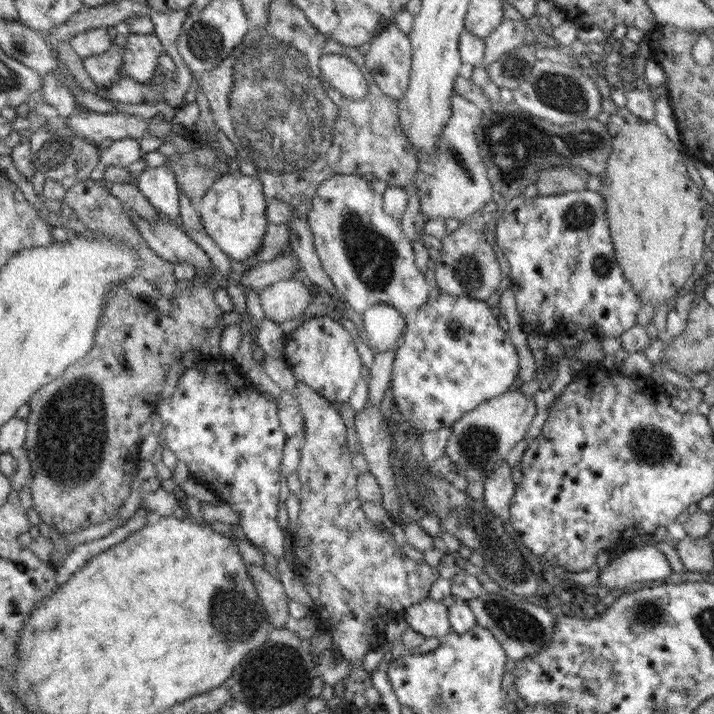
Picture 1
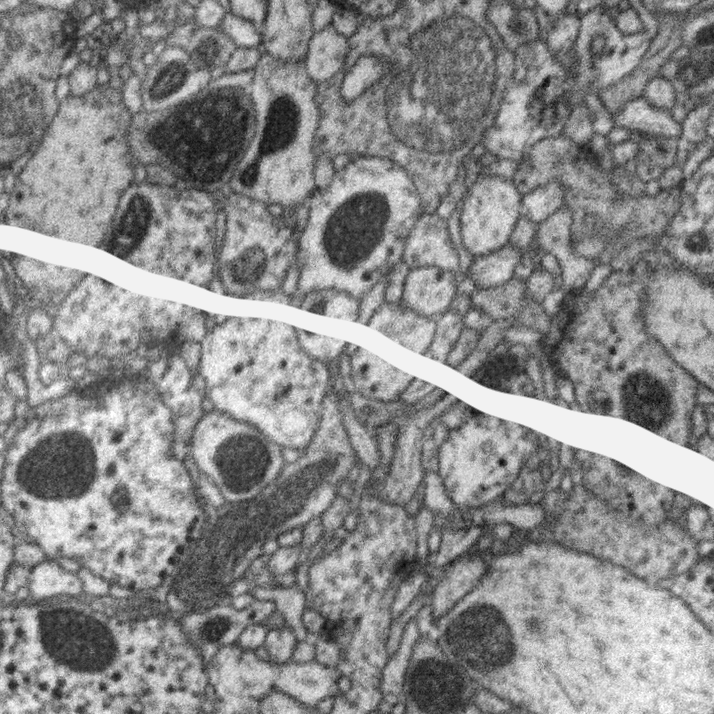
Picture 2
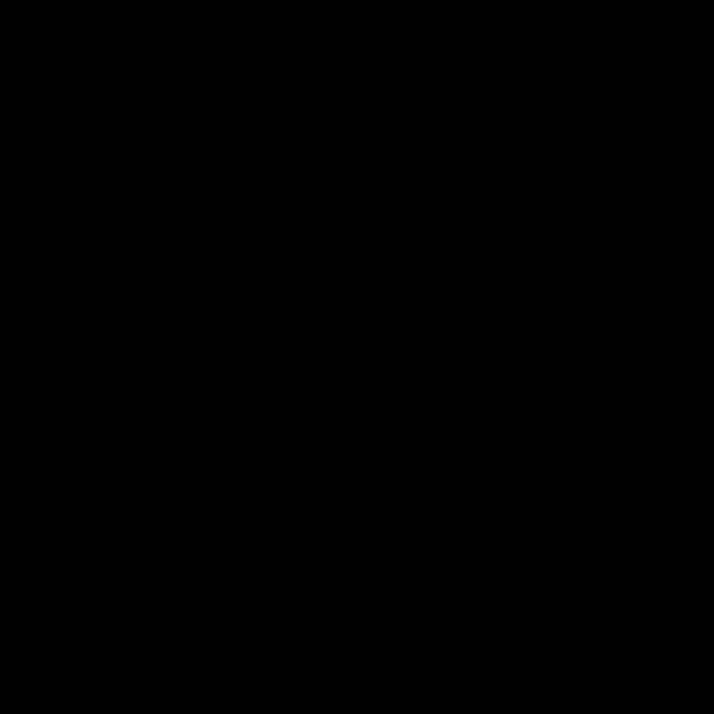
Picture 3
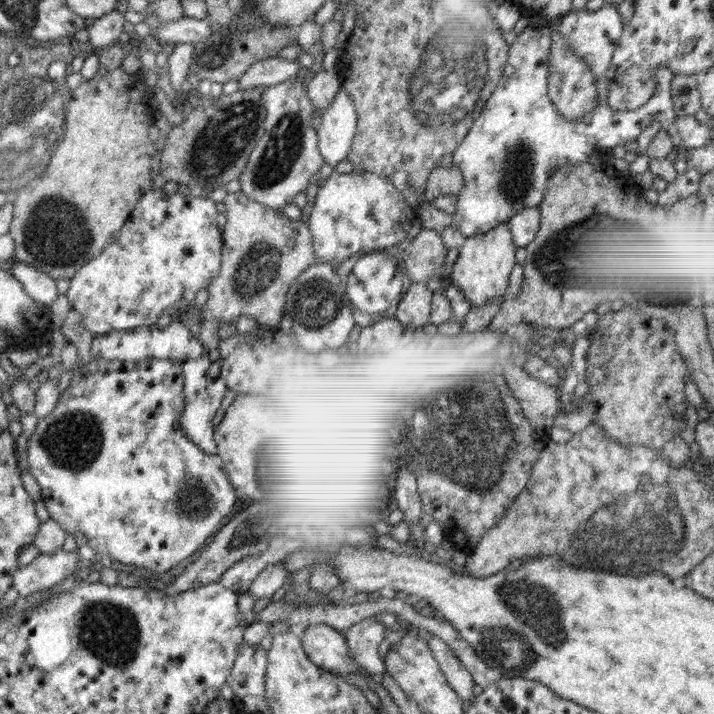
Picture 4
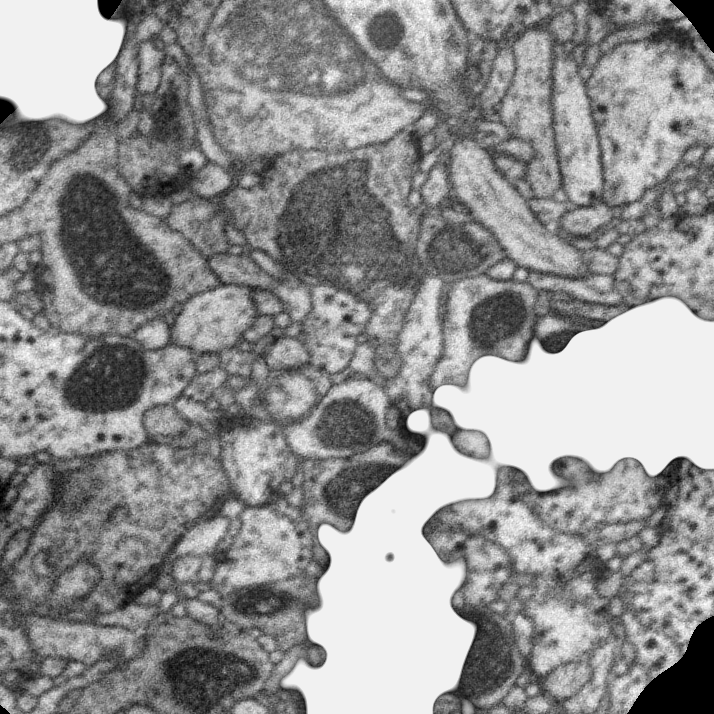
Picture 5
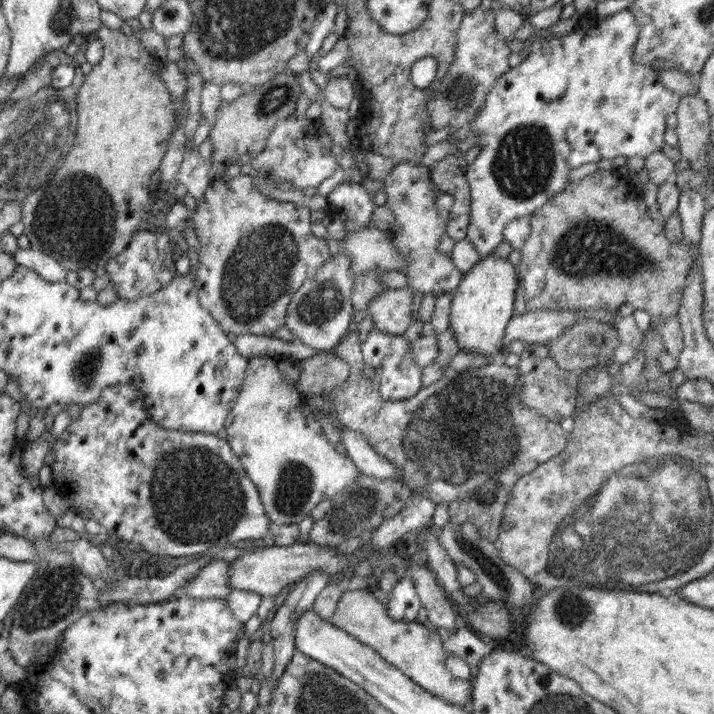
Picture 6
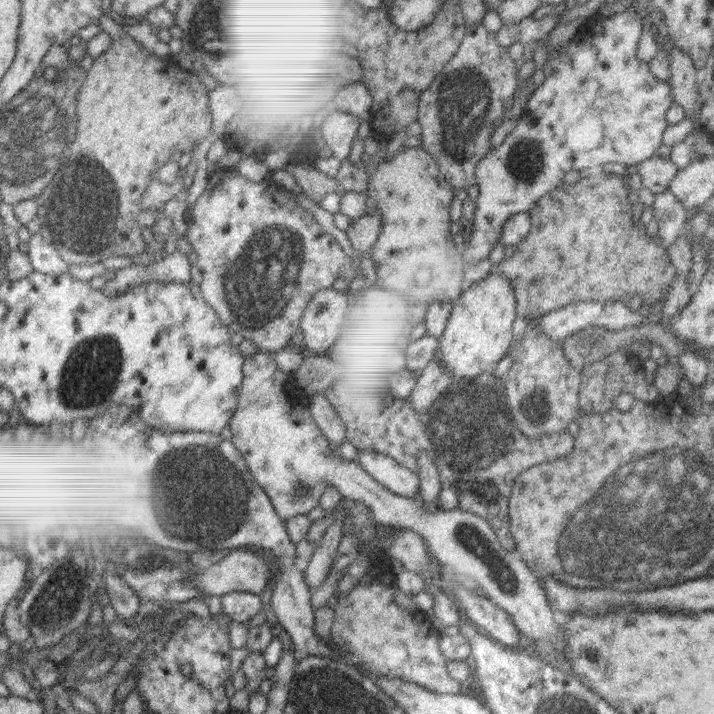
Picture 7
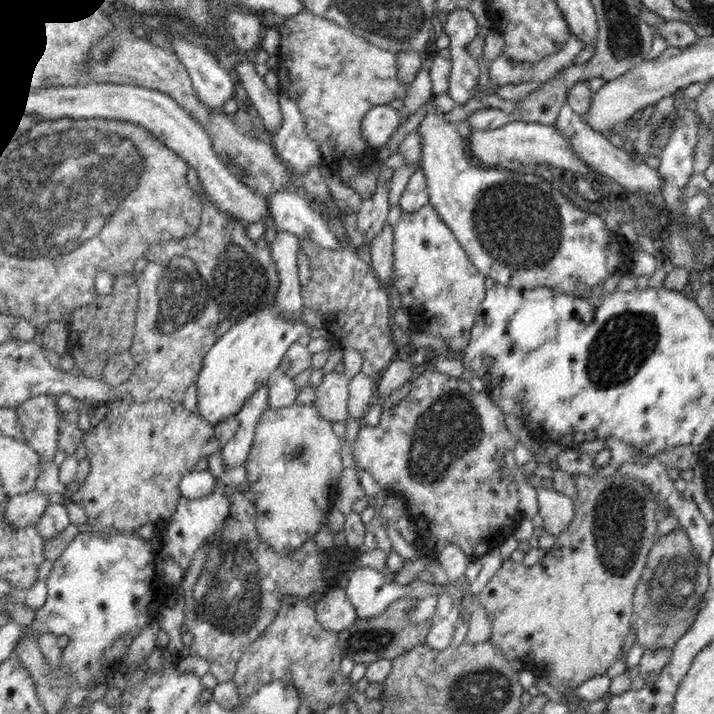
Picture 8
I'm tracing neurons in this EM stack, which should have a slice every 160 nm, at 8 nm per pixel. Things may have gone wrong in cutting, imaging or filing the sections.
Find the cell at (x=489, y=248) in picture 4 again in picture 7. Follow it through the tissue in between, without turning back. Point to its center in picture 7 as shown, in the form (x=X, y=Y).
(x=478, y=334)

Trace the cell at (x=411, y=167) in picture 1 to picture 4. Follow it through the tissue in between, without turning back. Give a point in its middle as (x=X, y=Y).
(x=425, y=57)

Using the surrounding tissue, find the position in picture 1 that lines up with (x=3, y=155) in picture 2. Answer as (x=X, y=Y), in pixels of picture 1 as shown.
(x=713, y=166)

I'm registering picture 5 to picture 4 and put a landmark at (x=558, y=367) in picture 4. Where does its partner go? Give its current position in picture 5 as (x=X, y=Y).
(x=221, y=209)

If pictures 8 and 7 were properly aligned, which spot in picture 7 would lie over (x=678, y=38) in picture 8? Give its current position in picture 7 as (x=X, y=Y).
(x=47, y=687)

